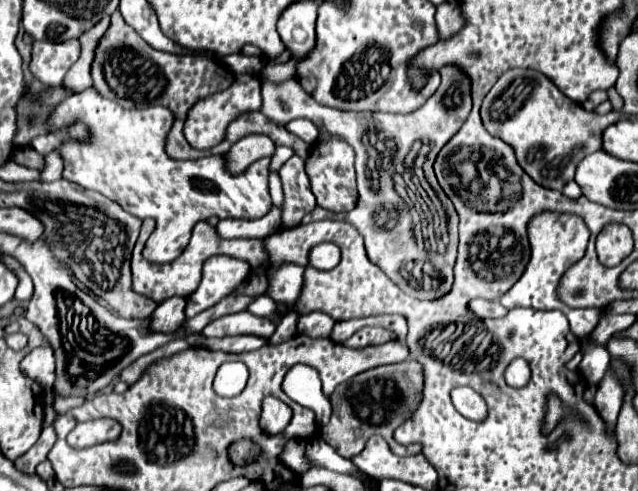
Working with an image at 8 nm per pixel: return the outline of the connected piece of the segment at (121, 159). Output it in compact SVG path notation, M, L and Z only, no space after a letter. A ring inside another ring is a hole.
M89 88L87 92L73 94L59 104L59 108L55 110L55 114L51 118L51 132L59 130L71 122L77 122L77 120L85 122L91 128L91 140L89 140L89 144L69 140L67 144L63 144L59 148L59 152L65 158L63 178L79 184L83 188L101 192L103 196L115 200L117 204L123 204L123 208L137 218L151 216L155 220L155 230L149 236L145 250L143 250L143 256L149 262L165 264L165 262L175 260L187 246L189 232L193 230L193 226L199 220L207 220L209 216L217 216L221 220L223 218L253 220L253 218L263 218L271 210L271 196L269 196L269 188L267 188L271 158L261 158L261 160L253 162L245 170L243 176L231 176L225 170L221 156L209 156L209 158L201 158L201 160L171 160L165 154L165 140L173 126L173 114L171 114L171 110L167 110L163 106L151 106L151 108L143 108L143 110L125 110L119 104L99 96L95 92L95 88Z

